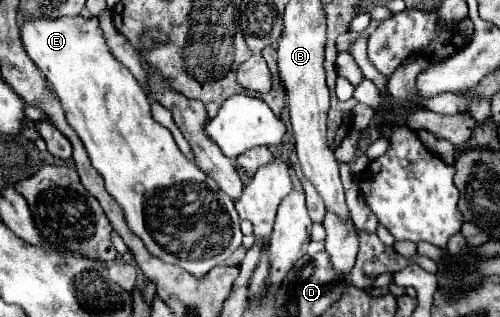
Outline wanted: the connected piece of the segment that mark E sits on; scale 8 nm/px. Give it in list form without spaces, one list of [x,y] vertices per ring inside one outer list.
[[[66,16],[66,18],[32,18],[20,28],[22,42],[28,56],[40,68],[56,92],[66,120],[80,136],[92,166],[102,174],[108,194],[122,206],[128,228],[140,236],[152,256],[176,266],[186,266],[196,278],[206,276],[242,244],[240,216],[230,196],[220,192],[218,184],[210,180],[192,160],[188,160],[176,146],[168,128],[152,118],[150,100],[140,88],[130,70],[120,64],[108,50],[98,20],[94,16]]]

